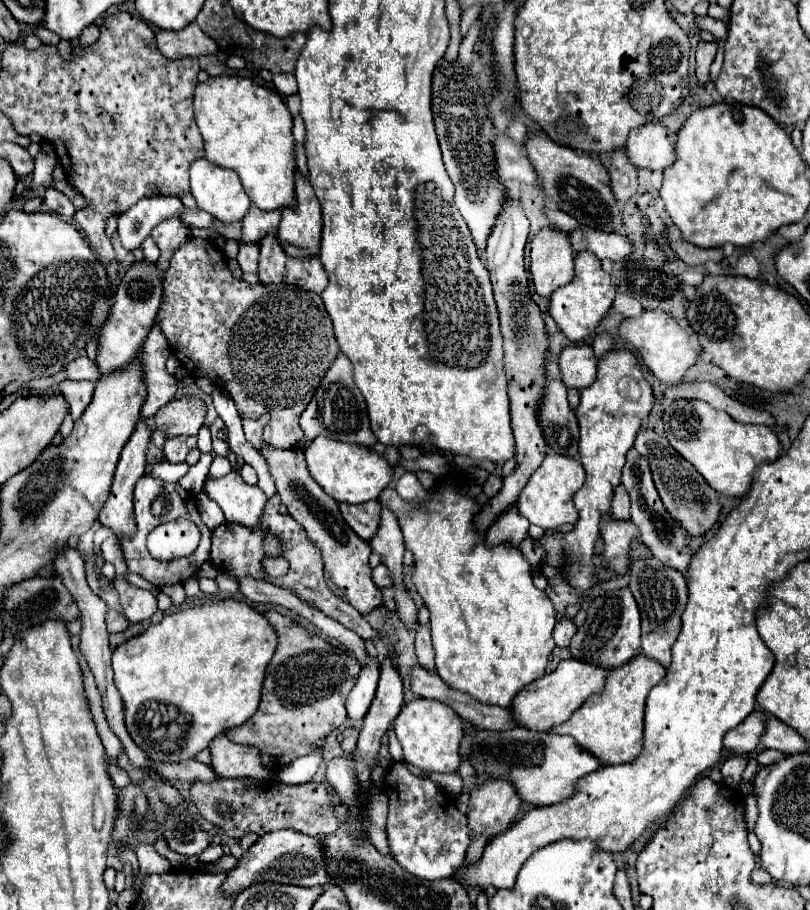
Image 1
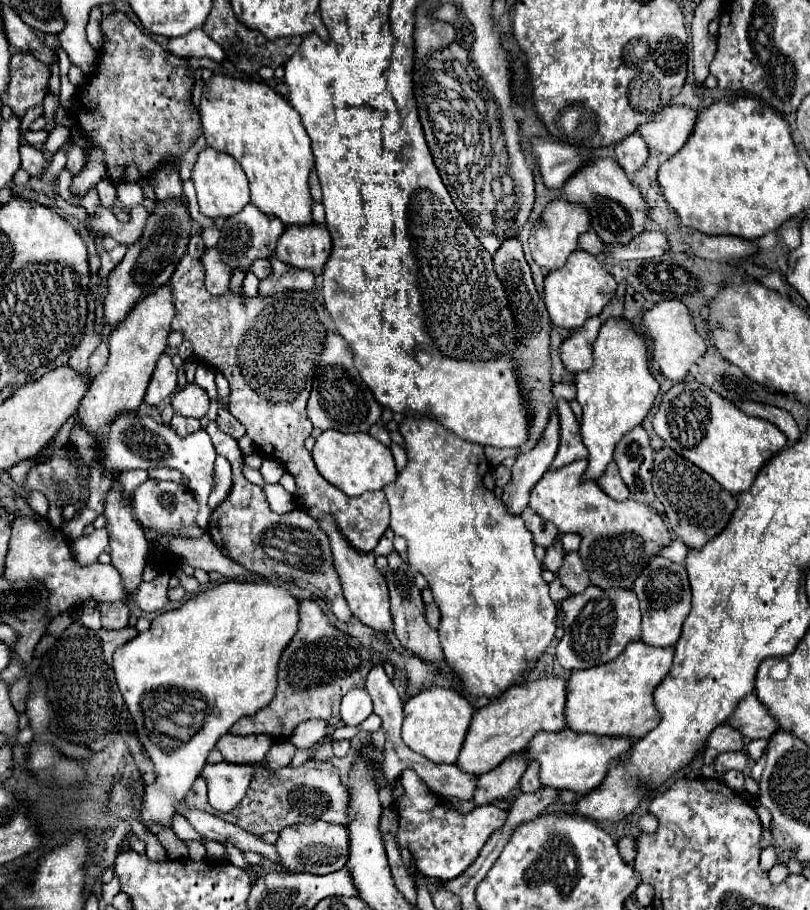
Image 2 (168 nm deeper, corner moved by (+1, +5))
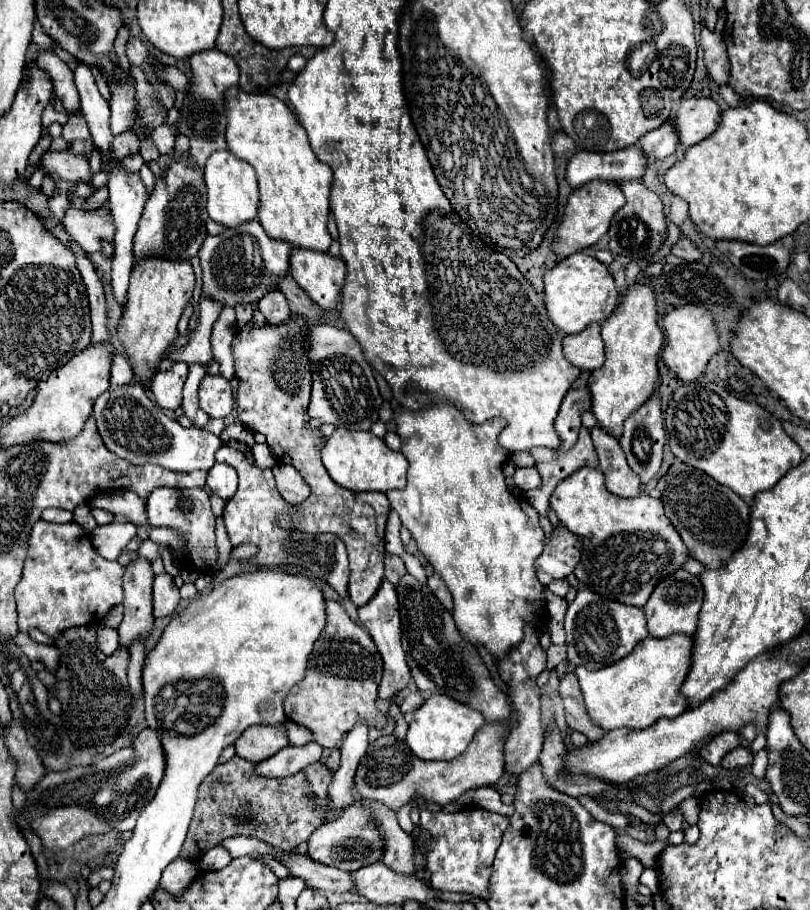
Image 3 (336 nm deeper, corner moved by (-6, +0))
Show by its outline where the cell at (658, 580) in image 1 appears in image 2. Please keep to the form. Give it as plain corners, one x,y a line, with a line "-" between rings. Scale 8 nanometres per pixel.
655,556
645,570
639,574
633,586
639,604
641,604
641,614
643,614
643,642
651,646
675,646
675,642
681,636
683,620
687,618
691,610
691,588
689,588
689,578
687,570
681,564
675,564
663,556

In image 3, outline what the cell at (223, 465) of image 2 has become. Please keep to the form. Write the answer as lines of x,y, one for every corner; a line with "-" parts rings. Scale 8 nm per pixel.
215,463
208,471
208,487
212,493
216,493
220,499
228,501
237,491
238,475
235,469
227,464

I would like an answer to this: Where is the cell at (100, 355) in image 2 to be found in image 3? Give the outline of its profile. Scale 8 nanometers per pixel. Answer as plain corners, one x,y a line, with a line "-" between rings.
112,353
112,369
110,369
110,385
118,387
118,385
126,385
132,379
132,367
128,363
128,359
120,353

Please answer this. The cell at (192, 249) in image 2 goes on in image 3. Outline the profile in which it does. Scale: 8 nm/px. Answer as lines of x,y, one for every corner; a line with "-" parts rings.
214,151
214,155
210,155
204,167
204,183
206,183
206,193
208,193
206,209
212,221
226,227
236,227
256,217
258,183
256,183
256,173
252,165
248,165
246,161
234,157
230,151

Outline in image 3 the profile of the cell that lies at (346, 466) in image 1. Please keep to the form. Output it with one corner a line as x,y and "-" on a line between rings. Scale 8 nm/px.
336,429
322,449
322,461
330,477
344,489
350,491
390,491
402,489
406,485
406,469
408,461
402,453
386,447
382,439
372,435
370,431
348,431

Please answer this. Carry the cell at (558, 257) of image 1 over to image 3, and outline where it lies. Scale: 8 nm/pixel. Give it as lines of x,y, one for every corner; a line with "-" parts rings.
592,181
584,187
578,187
570,193
566,207
564,207
564,217
562,223
554,235
552,241
552,251
558,257
568,257
572,253
578,253
582,249
588,249
592,245
596,245
608,231
610,221
614,217
614,213
624,205
624,195
622,191
608,181

